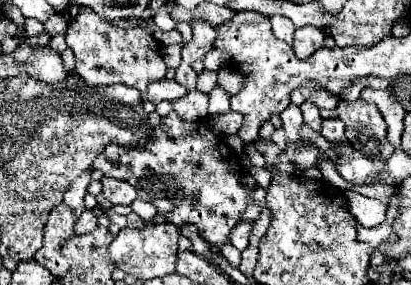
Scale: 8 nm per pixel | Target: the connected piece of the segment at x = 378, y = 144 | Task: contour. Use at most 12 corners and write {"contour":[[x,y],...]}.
{"contour":[[341,101],[339,119],[355,149],[389,159],[393,145],[379,109]]}

